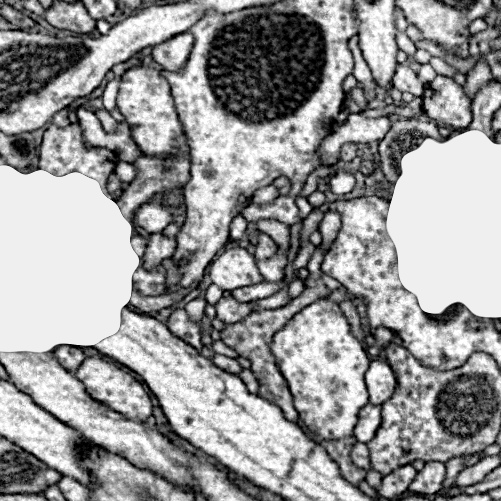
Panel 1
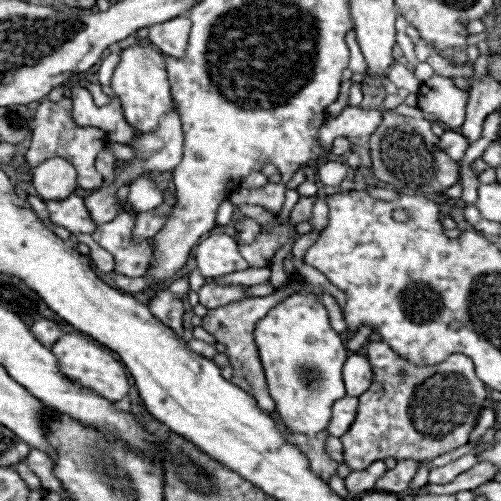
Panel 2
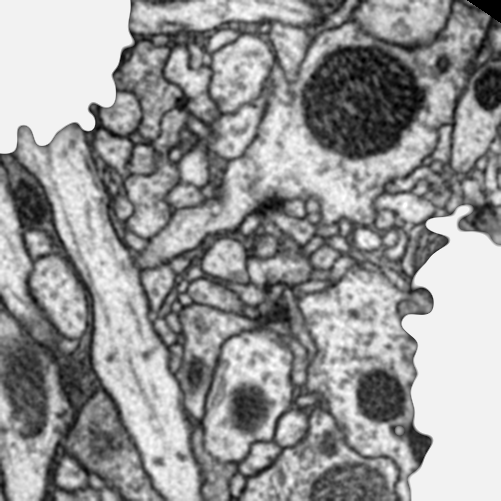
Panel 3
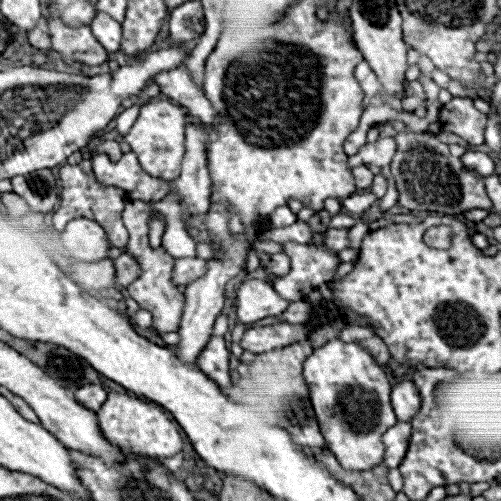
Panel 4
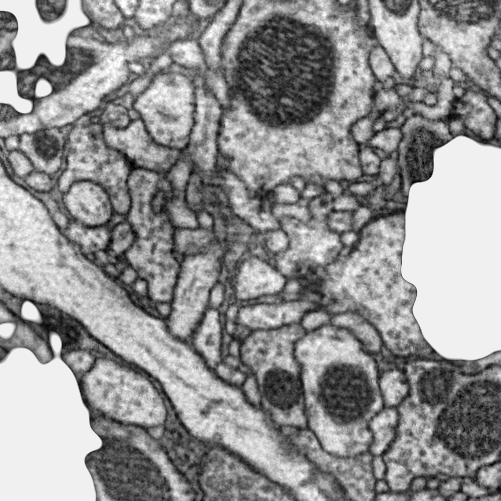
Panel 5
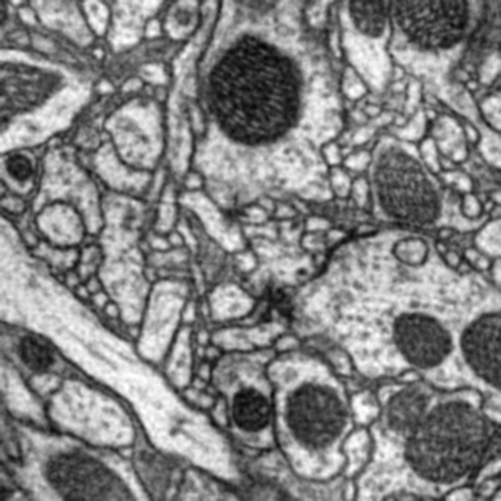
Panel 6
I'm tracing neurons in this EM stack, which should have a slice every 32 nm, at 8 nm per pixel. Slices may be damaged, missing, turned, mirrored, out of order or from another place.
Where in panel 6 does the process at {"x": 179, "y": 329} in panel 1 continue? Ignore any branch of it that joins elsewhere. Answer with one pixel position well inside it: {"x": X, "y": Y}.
{"x": 179, "y": 368}

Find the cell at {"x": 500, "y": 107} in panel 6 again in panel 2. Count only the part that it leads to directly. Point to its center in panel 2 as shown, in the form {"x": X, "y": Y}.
{"x": 490, "y": 95}

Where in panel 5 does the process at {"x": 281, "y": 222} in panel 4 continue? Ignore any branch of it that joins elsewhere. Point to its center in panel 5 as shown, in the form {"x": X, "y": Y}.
{"x": 286, "y": 194}

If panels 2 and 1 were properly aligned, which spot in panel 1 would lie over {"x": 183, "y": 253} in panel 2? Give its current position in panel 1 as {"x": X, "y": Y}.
{"x": 199, "y": 270}

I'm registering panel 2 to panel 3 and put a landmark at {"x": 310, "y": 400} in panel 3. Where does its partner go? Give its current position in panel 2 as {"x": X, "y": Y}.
{"x": 360, "y": 340}

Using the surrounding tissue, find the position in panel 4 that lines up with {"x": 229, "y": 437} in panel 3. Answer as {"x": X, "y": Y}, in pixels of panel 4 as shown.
{"x": 359, "y": 445}

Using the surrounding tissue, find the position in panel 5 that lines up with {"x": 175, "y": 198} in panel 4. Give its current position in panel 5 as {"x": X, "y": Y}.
{"x": 180, "y": 169}

